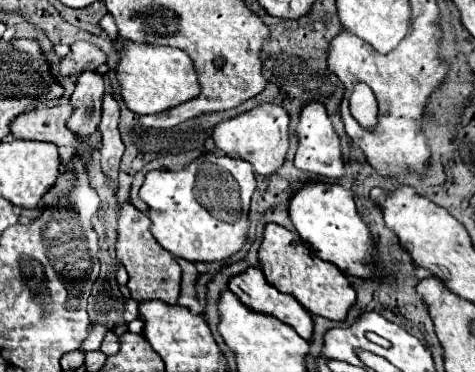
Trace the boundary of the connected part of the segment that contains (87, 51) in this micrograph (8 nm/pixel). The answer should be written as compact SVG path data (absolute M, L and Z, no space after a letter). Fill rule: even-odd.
M78 41L72 45L72 53L62 59L60 75L78 75L80 71L96 69L106 63L106 53L88 41Z

